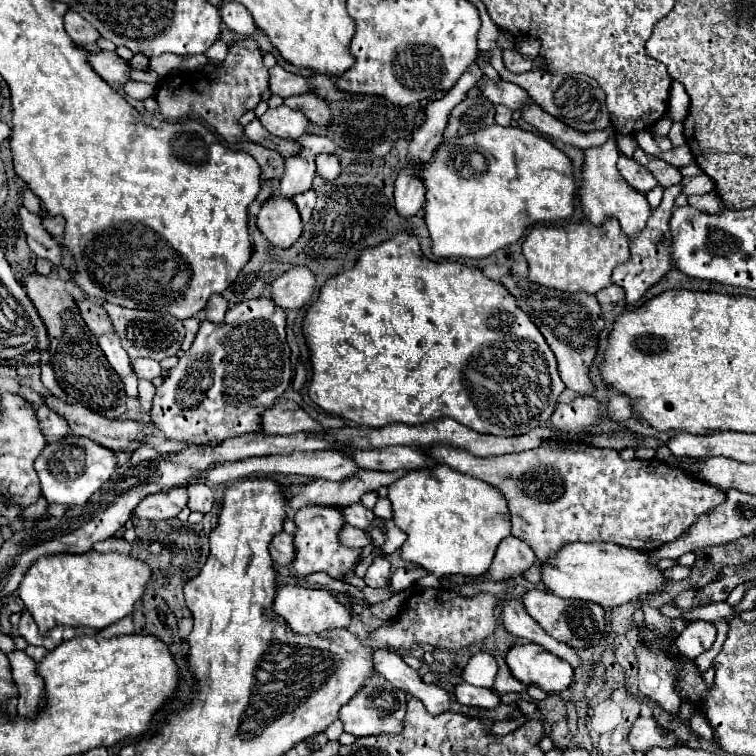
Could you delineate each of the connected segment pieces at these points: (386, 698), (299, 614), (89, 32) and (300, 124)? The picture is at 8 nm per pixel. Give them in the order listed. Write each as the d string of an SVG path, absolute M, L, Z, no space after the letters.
M373 676L355 698L351 698L341 710L339 720L345 726L345 732L361 738L375 734L399 734L403 730L403 720L407 714L407 694L391 686L383 676Z
M281 586L277 590L273 610L287 620L287 624L297 634L319 634L325 630L347 628L351 624L351 612L329 592L323 588L309 588L309 586Z
M71 8L65 16L65 30L75 42L83 42L83 44L95 44L101 38L101 34Z
M285 104L279 108L269 108L263 116L261 116L261 124L279 138L291 138L297 140L299 136L307 134L311 128L311 122L307 120L307 116L299 110L291 110Z

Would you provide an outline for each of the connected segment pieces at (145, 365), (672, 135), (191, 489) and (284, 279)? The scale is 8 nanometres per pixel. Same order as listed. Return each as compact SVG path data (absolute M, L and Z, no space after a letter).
M139 358L139 360L133 360L133 370L139 378L147 378L147 380L153 380L157 376L161 376L161 366L159 362L155 360L147 360L147 358Z
M675 122L667 134L667 138L673 142L673 146L681 146L685 144L685 136L683 136L683 124L681 122Z
M187 484L189 508L197 512L210 512L212 509L212 491L207 484Z
M295 266L273 282L271 298L285 310L303 308L309 302L315 284L317 280L315 274L311 274L311 270L303 266Z

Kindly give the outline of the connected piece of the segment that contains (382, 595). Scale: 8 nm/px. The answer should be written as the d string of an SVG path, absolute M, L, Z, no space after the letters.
M365 586L361 592L365 594L365 600L371 602L371 604L383 602L383 600L387 600L387 598L393 594L393 592L389 592L387 588L371 588L371 586Z

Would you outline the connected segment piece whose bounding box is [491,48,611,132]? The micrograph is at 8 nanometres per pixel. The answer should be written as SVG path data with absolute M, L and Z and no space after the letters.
M493 48L493 62L491 66L501 74L503 80L509 80L521 88L525 88L529 92L529 96L533 98L535 104L539 104L545 112L553 114L555 118L559 118L561 122L565 122L567 126L579 130L579 132L593 132L593 130L603 130L611 126L611 118L607 114L607 106L605 106L605 92L601 90L601 86L585 76L585 74L567 74L567 76L553 76L549 72L541 72L541 70L529 70L523 74L511 74L501 60L501 52L497 48Z

